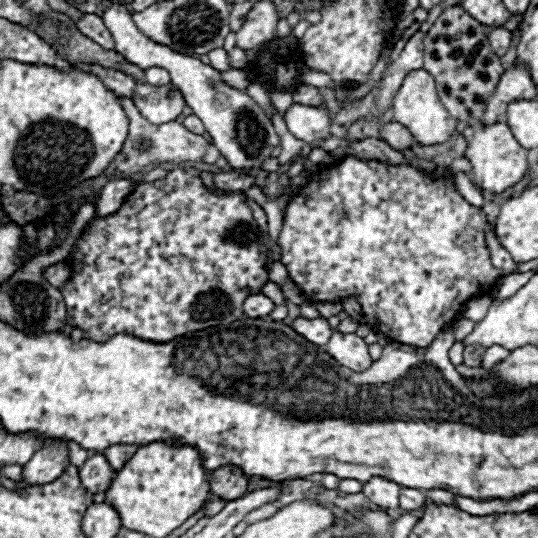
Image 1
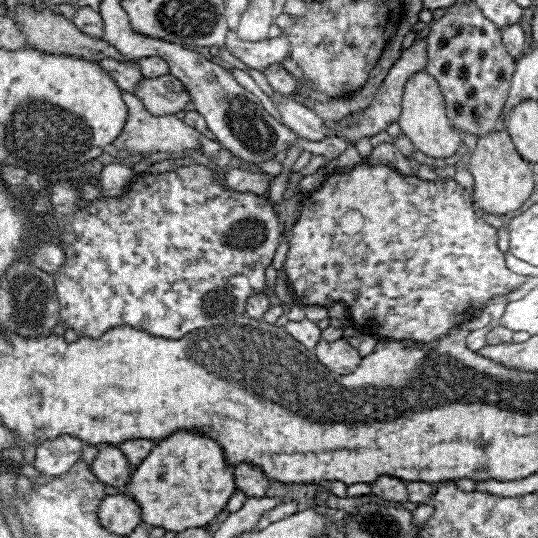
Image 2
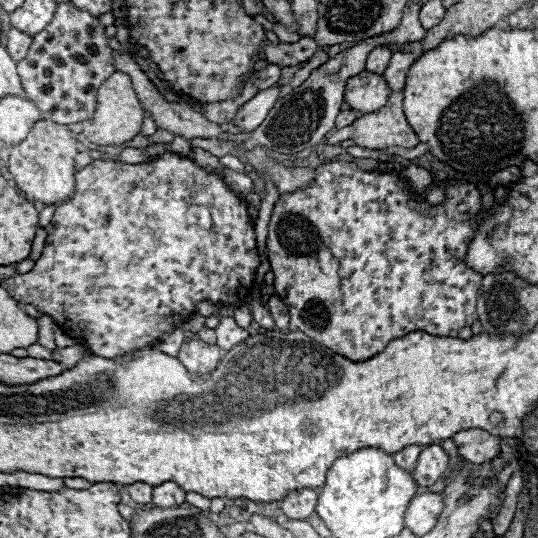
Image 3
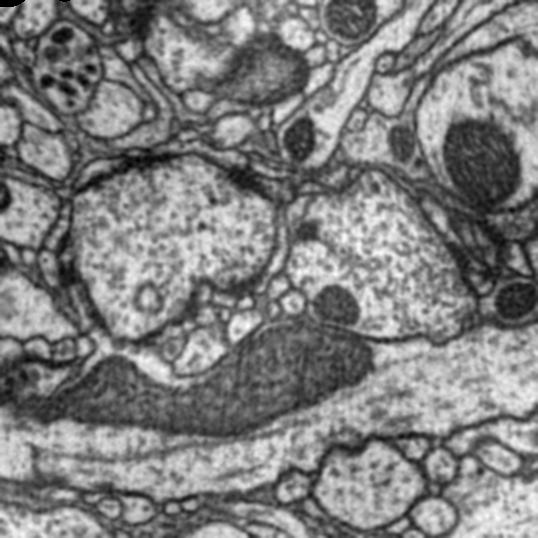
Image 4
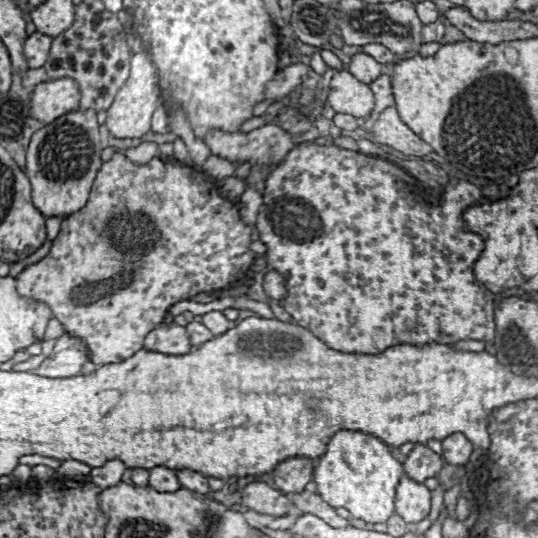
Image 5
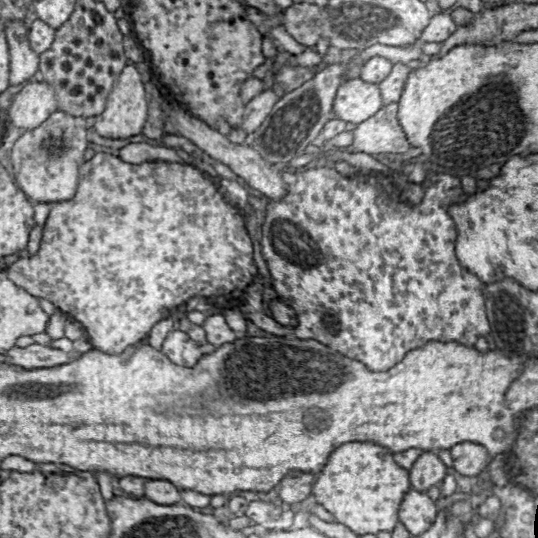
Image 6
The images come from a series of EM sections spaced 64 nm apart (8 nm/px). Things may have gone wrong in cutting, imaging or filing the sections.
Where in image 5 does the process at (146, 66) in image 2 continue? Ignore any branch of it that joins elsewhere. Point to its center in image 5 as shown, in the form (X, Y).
(363, 68)

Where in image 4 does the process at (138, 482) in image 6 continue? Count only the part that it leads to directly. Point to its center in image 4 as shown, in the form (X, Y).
(110, 508)

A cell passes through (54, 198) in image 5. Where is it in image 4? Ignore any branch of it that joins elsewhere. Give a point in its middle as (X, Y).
(46, 152)

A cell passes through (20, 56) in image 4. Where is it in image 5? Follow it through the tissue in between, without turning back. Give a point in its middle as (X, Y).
(36, 47)

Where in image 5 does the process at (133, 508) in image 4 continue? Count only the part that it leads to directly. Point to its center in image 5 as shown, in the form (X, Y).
(163, 479)

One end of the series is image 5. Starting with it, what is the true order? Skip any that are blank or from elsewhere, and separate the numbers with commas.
5, 6, 3, 2, 1, 4

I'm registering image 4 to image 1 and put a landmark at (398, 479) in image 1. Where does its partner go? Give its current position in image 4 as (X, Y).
(125, 489)

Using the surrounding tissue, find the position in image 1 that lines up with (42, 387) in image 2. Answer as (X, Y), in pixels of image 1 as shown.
(44, 389)

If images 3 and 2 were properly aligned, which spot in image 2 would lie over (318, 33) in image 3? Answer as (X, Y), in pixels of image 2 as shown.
(223, 36)

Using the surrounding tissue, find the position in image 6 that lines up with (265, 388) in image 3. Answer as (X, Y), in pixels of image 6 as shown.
(267, 385)

